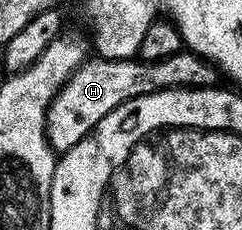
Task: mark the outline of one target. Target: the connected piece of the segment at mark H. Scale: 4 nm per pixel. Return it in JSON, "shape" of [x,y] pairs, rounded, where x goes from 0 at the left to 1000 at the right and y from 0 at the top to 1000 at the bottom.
{"shape":[[[777,209],[636,270],[587,270],[562,248],[384,243],[335,274],[335,291],[252,370],[248,400],[219,426],[219,448],[186,487],[186,587],[223,657],[264,661],[326,626],[326,609],[355,600],[401,552],[409,522],[426,522],[426,504],[525,435],[661,391],[880,383],[901,370],[897,339],[897,291]]]}

